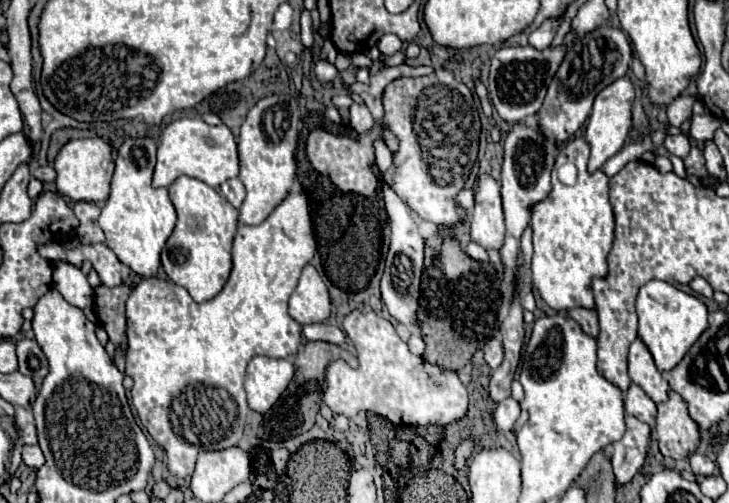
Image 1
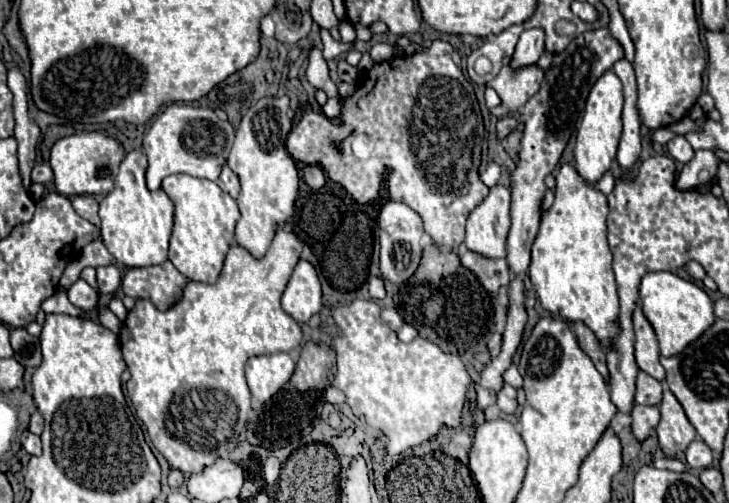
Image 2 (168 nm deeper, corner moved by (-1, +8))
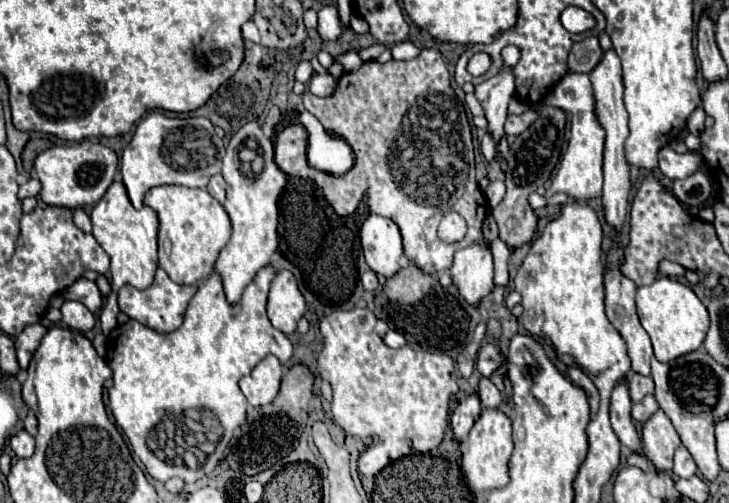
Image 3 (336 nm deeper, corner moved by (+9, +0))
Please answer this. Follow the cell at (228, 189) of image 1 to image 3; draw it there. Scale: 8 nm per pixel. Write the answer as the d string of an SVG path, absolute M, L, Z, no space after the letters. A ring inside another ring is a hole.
M215 174L215 176L209 180L207 192L209 192L209 194L215 198L215 200L223 202L223 200L225 200L225 188L227 188L227 184L225 184L223 176L221 176L221 174Z

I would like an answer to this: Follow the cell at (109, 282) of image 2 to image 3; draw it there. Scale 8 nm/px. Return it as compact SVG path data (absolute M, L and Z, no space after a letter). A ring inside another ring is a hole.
M79 278L73 286L67 288L65 300L77 300L83 306L87 306L91 312L97 312L103 306L103 298L99 294L99 288L95 286L95 282L91 282L87 278Z

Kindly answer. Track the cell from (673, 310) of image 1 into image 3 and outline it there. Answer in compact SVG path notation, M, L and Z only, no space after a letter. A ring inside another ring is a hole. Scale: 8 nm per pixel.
M659 276L653 284L637 290L637 314L643 328L651 336L655 356L661 362L671 362L683 354L699 350L709 328L707 308L697 294L689 286L669 276Z

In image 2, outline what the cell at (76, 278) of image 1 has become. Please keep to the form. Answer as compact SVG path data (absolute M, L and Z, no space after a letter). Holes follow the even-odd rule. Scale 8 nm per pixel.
M79 278L79 280L67 290L67 296L69 296L69 302L71 302L71 304L75 304L75 306L87 310L87 312L95 310L95 306L97 306L97 292L95 292L83 278Z

